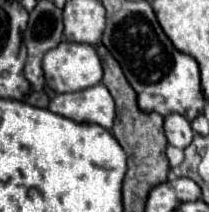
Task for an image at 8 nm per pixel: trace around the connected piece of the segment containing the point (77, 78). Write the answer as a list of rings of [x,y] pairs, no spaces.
[[[60,42],[42,60],[46,86],[58,94],[78,92],[100,84],[102,62],[90,44]]]

